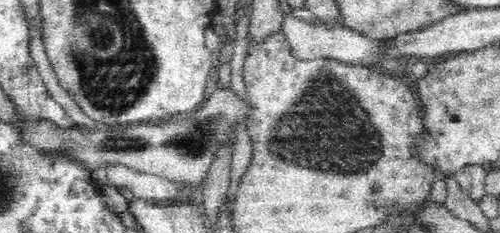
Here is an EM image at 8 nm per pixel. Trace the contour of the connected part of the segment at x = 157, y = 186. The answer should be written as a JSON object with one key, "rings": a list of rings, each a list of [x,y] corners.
{"rings":[[[122,164],[106,165],[105,168],[109,183],[119,188],[121,186],[129,188],[135,197],[167,204],[177,196],[179,184],[168,178],[148,172],[139,172]]]}

